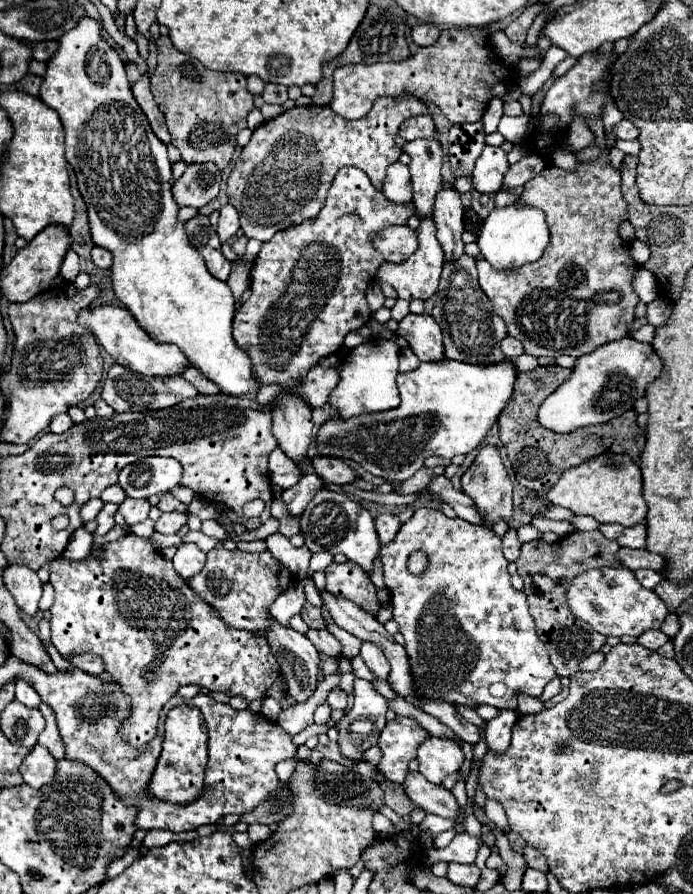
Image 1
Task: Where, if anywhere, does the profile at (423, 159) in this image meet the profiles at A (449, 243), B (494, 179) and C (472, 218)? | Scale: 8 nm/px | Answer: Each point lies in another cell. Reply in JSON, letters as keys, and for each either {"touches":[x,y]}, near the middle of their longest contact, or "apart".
{"A":{"touches":[435,196]},"B":"apart","C":"apart"}

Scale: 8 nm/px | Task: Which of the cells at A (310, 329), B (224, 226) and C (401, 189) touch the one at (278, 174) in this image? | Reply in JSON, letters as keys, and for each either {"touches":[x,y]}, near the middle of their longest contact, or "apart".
{"A":{"touches":[326,197]},"B":{"touches":[237,213]},"C":{"touches":[385,174]}}

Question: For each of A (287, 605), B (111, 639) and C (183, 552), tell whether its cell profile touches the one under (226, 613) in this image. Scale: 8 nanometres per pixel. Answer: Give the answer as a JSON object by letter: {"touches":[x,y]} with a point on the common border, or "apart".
{"A":{"touches":[279,594]},"B":{"touches":[217,612]},"C":{"touches":[201,568]}}

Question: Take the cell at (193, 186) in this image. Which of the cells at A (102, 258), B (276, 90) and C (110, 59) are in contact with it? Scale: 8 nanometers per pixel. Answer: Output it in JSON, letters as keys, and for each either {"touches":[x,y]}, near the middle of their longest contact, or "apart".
{"A":"apart","B":"apart","C":{"touches":[172,195]}}

